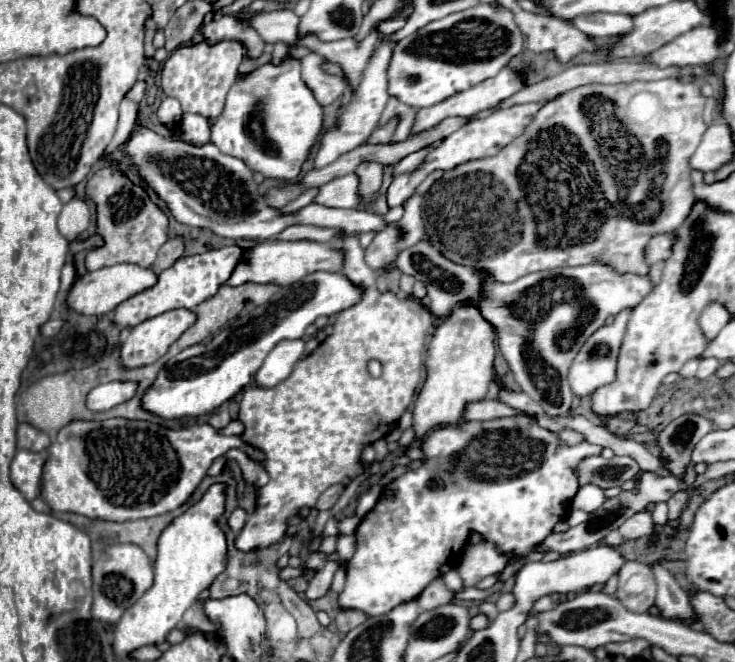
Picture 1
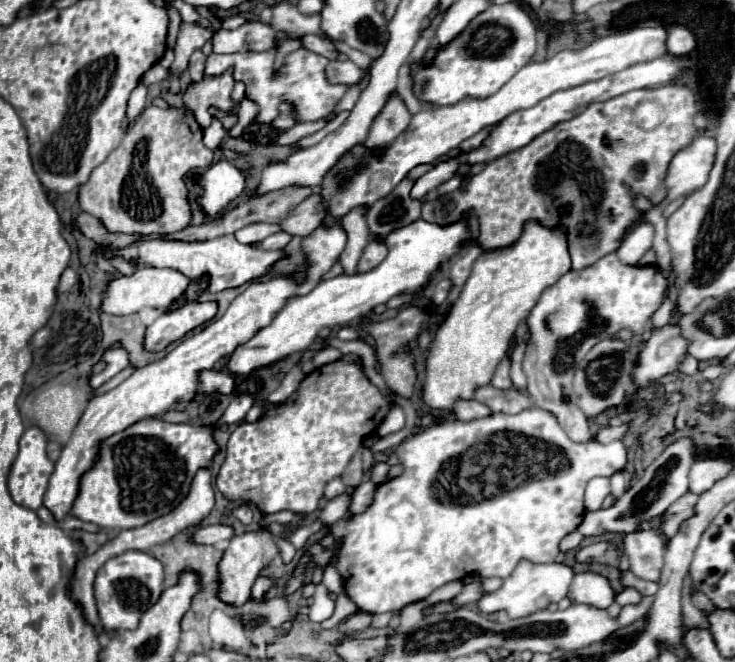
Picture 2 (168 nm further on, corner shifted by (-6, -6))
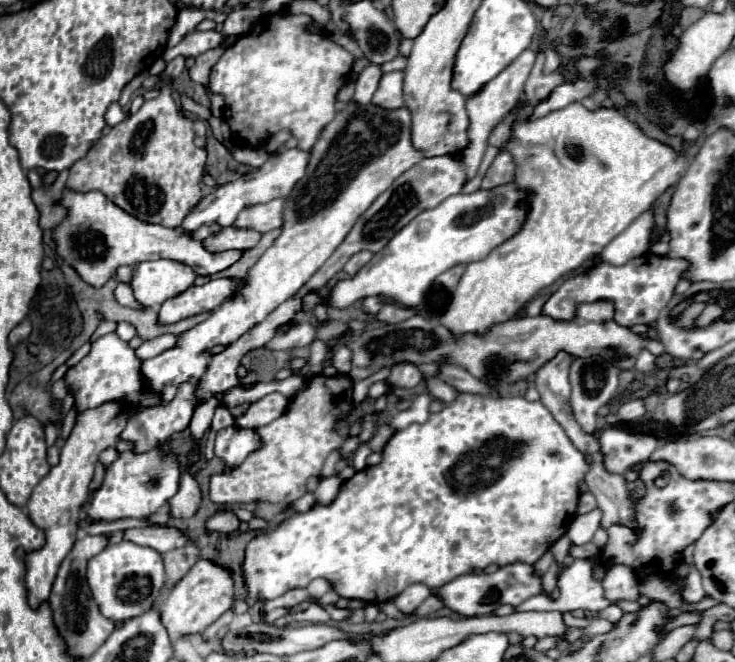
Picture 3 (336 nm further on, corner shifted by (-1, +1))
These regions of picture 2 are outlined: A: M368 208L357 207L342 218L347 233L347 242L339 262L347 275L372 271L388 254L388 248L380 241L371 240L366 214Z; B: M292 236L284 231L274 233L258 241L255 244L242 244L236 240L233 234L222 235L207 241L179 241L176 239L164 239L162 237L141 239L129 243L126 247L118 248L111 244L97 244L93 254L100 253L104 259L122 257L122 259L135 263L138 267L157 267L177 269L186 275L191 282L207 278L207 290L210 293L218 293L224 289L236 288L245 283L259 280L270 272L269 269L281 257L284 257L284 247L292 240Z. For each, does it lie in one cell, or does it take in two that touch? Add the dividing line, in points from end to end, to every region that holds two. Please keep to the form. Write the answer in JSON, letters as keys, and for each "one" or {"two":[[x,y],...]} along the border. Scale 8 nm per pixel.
{"A":{"two":[[371,240],[357,260],[356,271]]},"B":{"two":[[255,243],[260,248],[282,250]]}}

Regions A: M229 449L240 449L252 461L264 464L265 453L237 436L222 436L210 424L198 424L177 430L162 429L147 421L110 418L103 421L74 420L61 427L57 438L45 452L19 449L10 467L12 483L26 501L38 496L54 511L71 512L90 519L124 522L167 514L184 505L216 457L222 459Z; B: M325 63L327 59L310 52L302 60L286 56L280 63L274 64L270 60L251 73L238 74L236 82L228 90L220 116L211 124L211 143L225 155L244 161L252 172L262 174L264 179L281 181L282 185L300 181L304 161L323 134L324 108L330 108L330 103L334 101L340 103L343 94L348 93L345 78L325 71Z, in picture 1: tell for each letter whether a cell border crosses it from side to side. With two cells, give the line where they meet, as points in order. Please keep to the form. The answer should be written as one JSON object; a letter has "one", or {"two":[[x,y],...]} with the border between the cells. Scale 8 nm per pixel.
{"A":{"two":[[45,451],[46,457],[42,465],[39,495]]},"B":{"two":[[301,60],[301,79],[312,91],[316,100],[325,107]]}}

